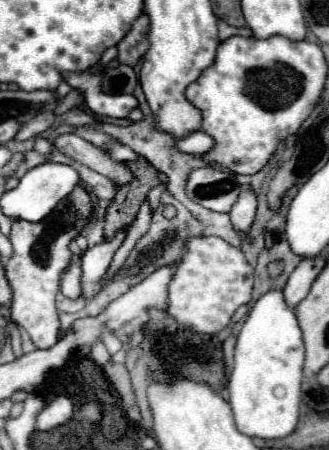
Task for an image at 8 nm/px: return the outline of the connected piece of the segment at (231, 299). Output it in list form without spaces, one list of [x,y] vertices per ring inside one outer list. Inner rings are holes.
[[[195,237],[179,259],[179,269],[169,285],[167,313],[187,329],[201,335],[217,335],[231,323],[233,313],[251,301],[253,267],[239,247],[219,237]]]

